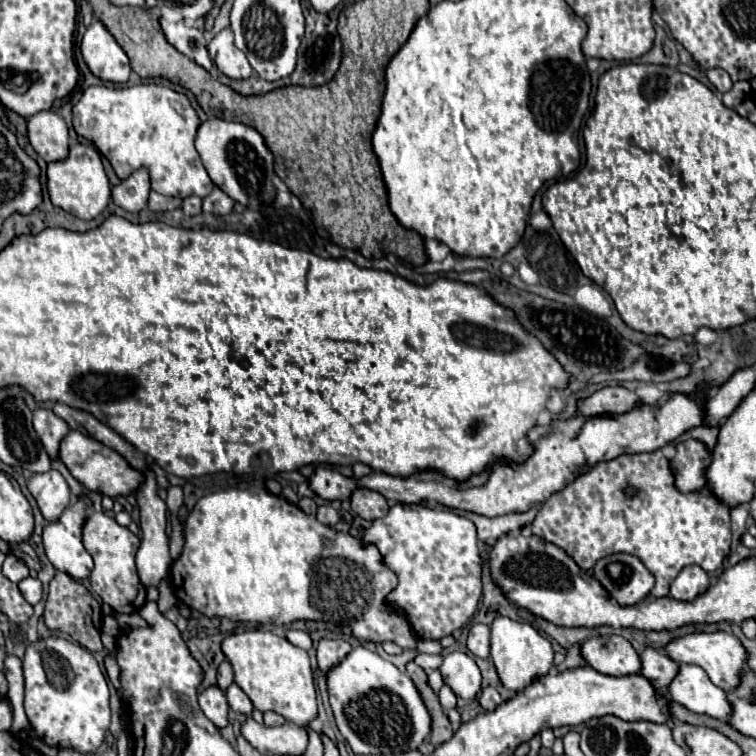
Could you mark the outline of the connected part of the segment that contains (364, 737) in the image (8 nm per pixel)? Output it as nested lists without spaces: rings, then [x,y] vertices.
[[[362,645],[328,673],[328,697],[336,725],[356,755],[414,751],[430,735],[432,719],[412,679]]]

